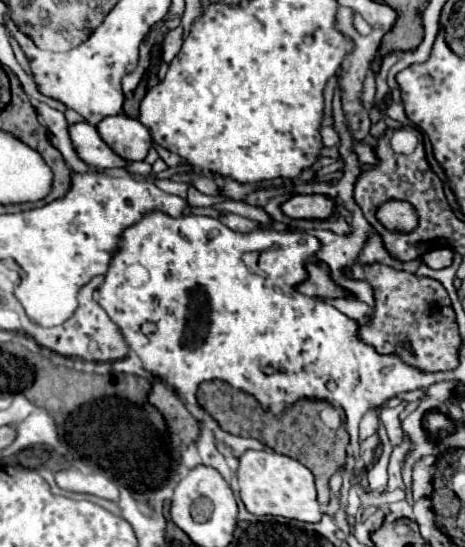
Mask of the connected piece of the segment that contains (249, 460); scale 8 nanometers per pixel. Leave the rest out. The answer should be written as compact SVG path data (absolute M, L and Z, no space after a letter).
M245 451L239 457L237 479L241 487L241 501L245 503L245 509L253 515L275 515L305 523L317 523L323 515L317 503L313 473L287 455L273 451Z

